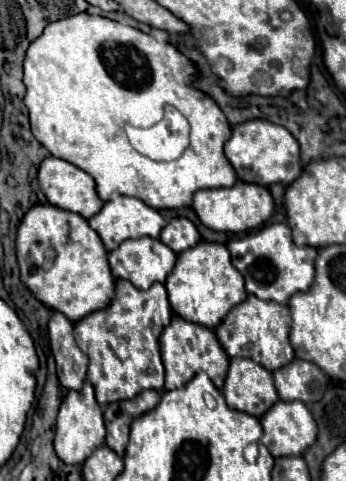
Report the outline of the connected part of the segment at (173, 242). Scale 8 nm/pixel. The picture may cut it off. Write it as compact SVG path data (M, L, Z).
M176 217L162 229L160 241L168 245L174 253L182 253L194 247L200 241L200 235L192 221L188 221L186 217Z

